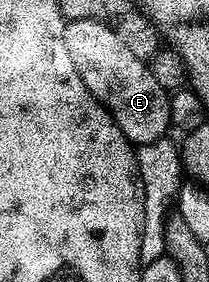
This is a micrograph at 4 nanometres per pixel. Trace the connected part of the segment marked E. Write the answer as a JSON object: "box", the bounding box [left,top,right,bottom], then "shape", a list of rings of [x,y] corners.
{"box":[63,18,172,147],"shape":[[[77,18],[64,25],[63,39],[77,76],[81,76],[85,88],[111,113],[117,128],[131,143],[141,147],[168,133],[167,128],[172,125],[169,92],[157,84],[154,69],[129,52],[115,29],[92,18]]]}

